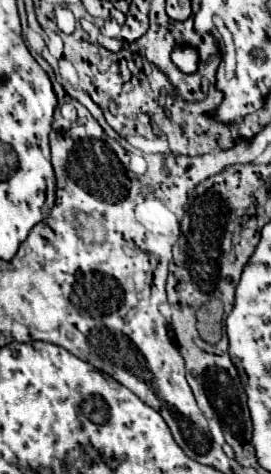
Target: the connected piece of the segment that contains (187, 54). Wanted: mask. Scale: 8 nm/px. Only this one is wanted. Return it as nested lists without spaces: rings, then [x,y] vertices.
[[[179,45],[173,49],[173,63],[183,71],[183,73],[195,73],[199,65],[199,53],[193,45]]]

